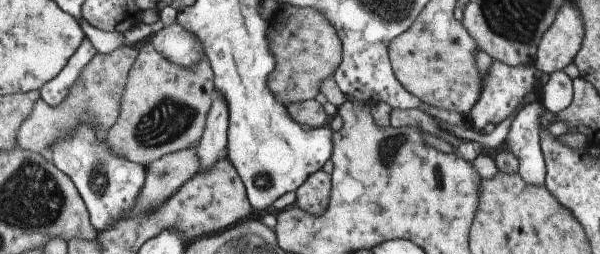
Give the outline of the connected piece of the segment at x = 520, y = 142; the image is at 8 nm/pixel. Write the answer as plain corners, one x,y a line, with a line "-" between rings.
540,100
529,103
517,112
505,145
519,161
519,176
531,185
545,184
546,164
540,147
539,127
545,108

